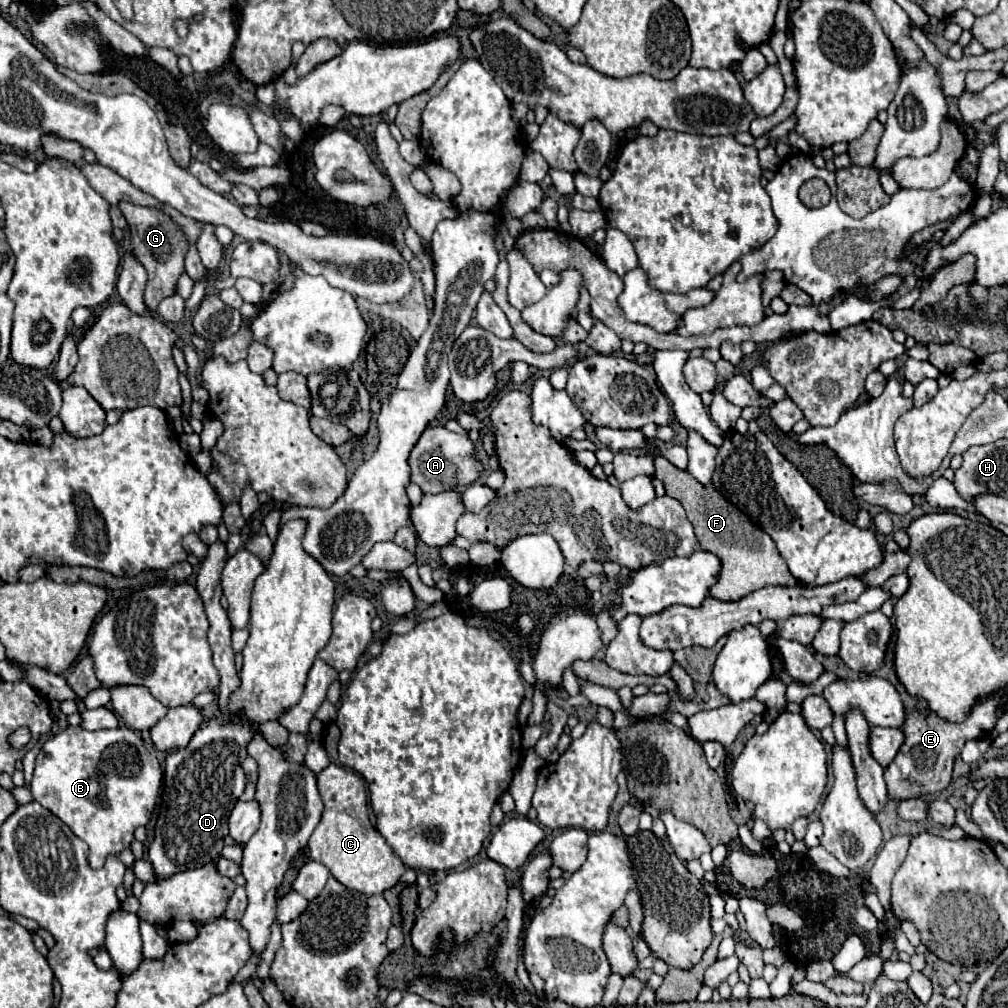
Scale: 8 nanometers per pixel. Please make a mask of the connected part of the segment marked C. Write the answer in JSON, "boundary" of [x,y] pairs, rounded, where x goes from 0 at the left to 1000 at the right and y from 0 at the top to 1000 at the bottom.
{"boundary":[[[327,757],[313,769],[313,775],[321,795],[321,807],[306,834],[308,852],[323,858],[329,870],[333,870],[341,880],[357,884],[359,888],[379,888],[383,882],[389,882],[403,864],[403,858],[389,844],[383,832],[367,818],[359,773],[349,763]]]}

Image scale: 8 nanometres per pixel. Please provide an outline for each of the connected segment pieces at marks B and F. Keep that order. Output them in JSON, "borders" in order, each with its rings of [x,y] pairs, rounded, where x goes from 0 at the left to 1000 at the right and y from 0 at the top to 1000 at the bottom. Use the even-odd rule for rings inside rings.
{"borders":[[[[125,719],[115,723],[101,723],[101,725],[85,725],[83,721],[65,721],[52,733],[48,733],[38,751],[34,773],[30,777],[32,791],[52,805],[58,813],[62,813],[75,830],[83,832],[89,840],[87,844],[87,858],[91,862],[103,860],[109,848],[119,848],[123,842],[129,842],[133,834],[133,824],[139,818],[145,818],[153,807],[155,791],[157,791],[157,777],[161,777],[161,763],[151,747],[151,743],[141,735]]],[[[647,449],[647,455],[651,465],[649,473],[659,481],[661,491],[673,495],[681,505],[683,517],[688,521],[694,545],[706,547],[714,555],[714,574],[702,586],[708,594],[732,596],[734,592],[760,580],[792,580],[764,531],[750,523],[730,501],[722,499],[722,495],[718,495],[718,491],[714,491],[708,481],[698,483],[683,467],[669,463],[655,449]]]]}

